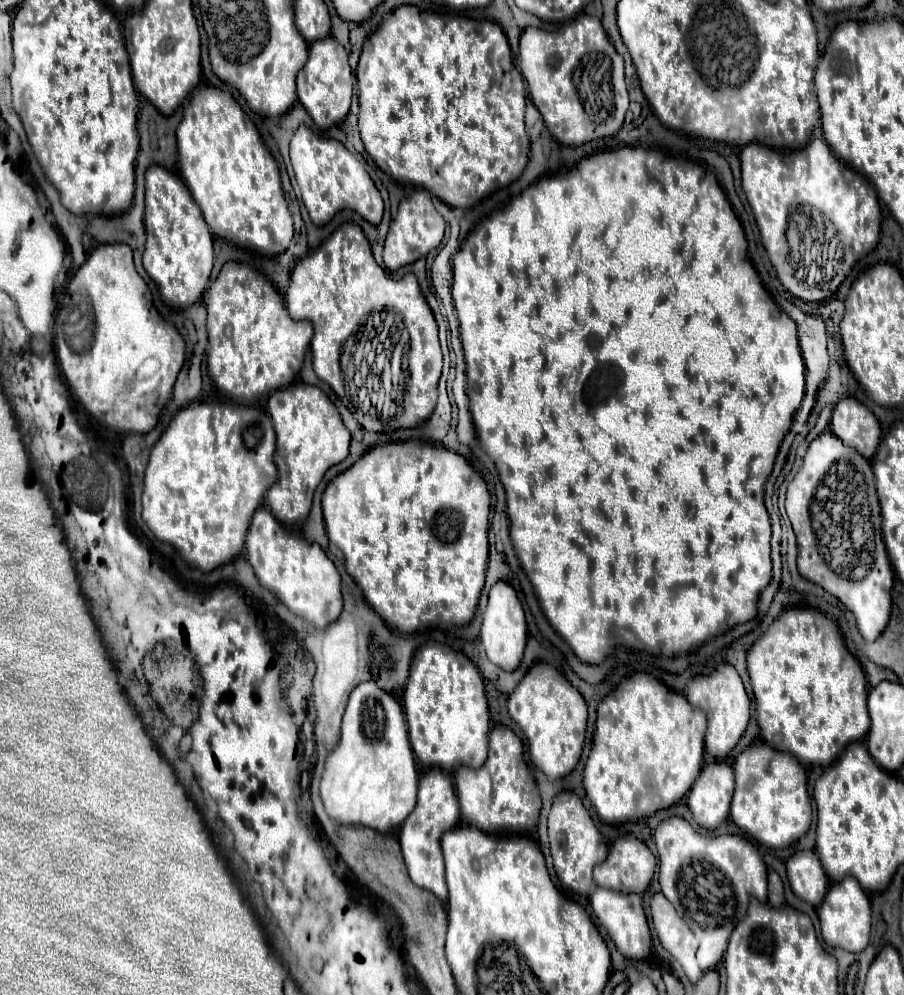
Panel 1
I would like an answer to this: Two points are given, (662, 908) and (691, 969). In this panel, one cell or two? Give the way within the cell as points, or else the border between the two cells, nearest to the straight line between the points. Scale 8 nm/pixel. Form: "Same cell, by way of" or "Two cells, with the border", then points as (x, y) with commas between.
Same cell, by way of (680, 954)

